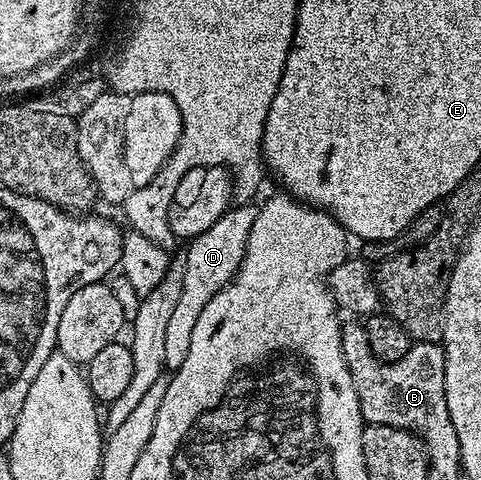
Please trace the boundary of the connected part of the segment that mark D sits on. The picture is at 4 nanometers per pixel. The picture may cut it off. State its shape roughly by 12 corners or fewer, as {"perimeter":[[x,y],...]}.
{"perimeter":[[232,206],[188,242],[165,366],[179,369],[205,304],[234,280],[259,208]]}

